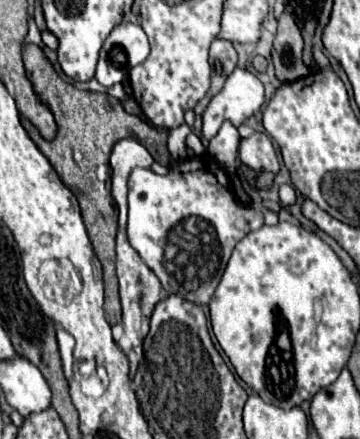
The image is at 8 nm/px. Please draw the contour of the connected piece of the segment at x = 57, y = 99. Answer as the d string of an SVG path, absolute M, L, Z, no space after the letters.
M32 43L24 45L22 59L24 59L28 79L32 81L38 97L50 107L50 111L56 117L58 135L52 141L46 141L32 127L26 127L26 129L30 131L38 149L48 157L48 161L52 163L52 167L56 169L56 173L60 175L64 185L76 195L76 199L80 203L84 225L88 229L88 235L92 237L92 247L96 249L96 255L100 257L100 263L104 267L104 287L106 287L104 311L106 311L106 319L108 319L110 325L120 323L122 311L120 311L120 297L118 297L116 267L114 267L116 265L114 241L116 241L118 221L116 221L114 199L112 199L106 183L98 179L96 169L98 169L98 165L104 165L104 161L108 161L114 143L120 141L122 137L136 137L140 143L148 143L148 151L154 155L154 159L168 165L170 155L166 151L166 133L158 127L148 125L146 121L138 119L136 115L126 113L122 109L122 105L114 105L112 111L106 111L104 105L106 105L108 97L104 93L82 91L82 89L62 81L62 77L54 71L52 63L46 59L44 51L38 45L32 45Z

